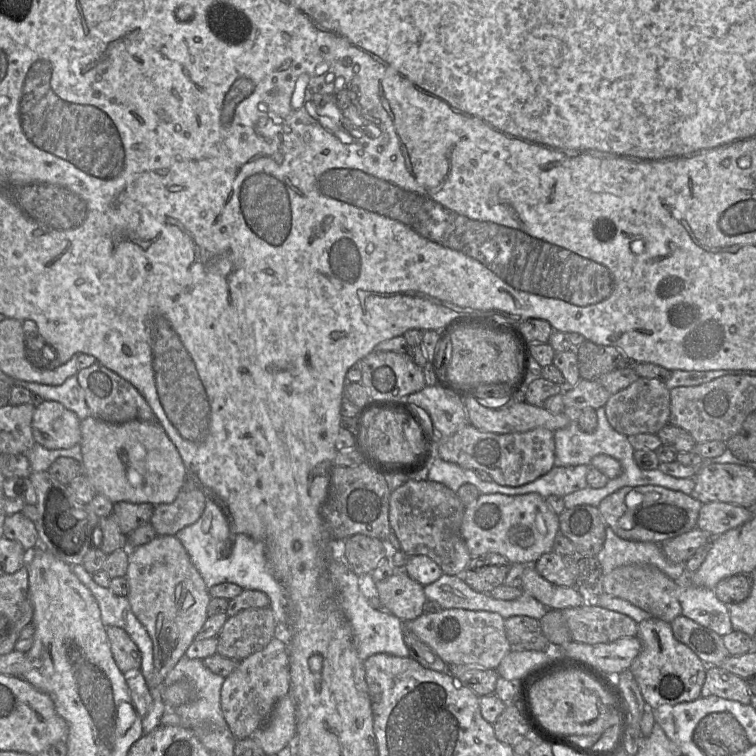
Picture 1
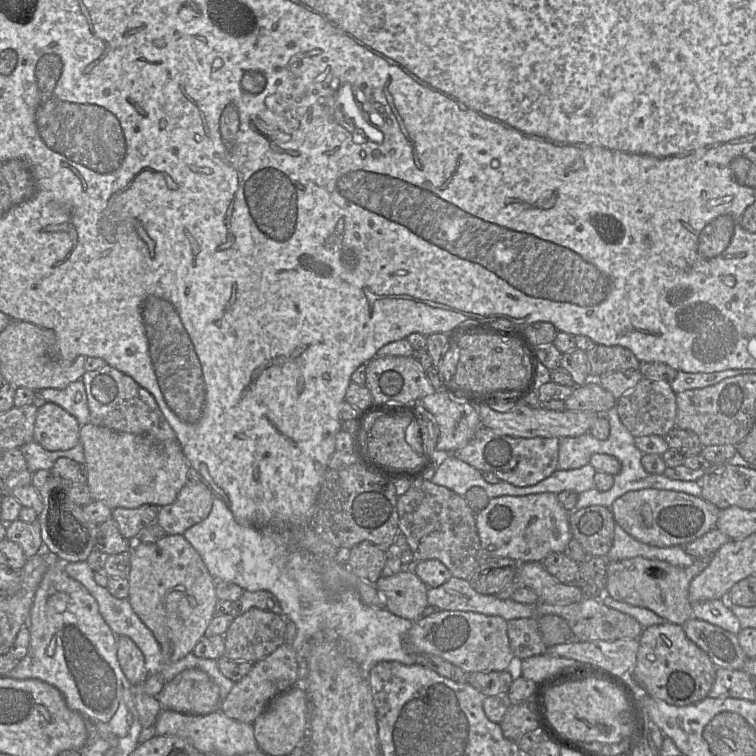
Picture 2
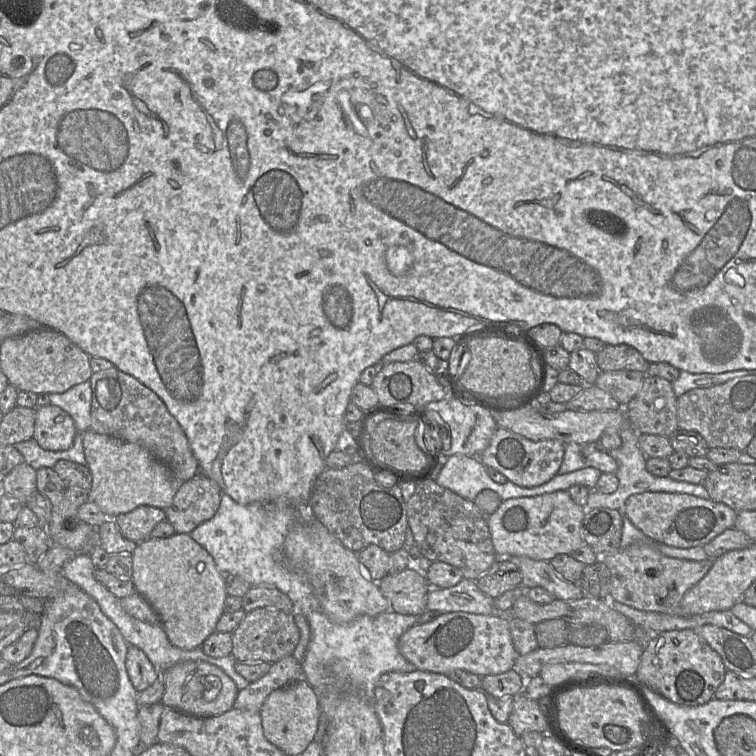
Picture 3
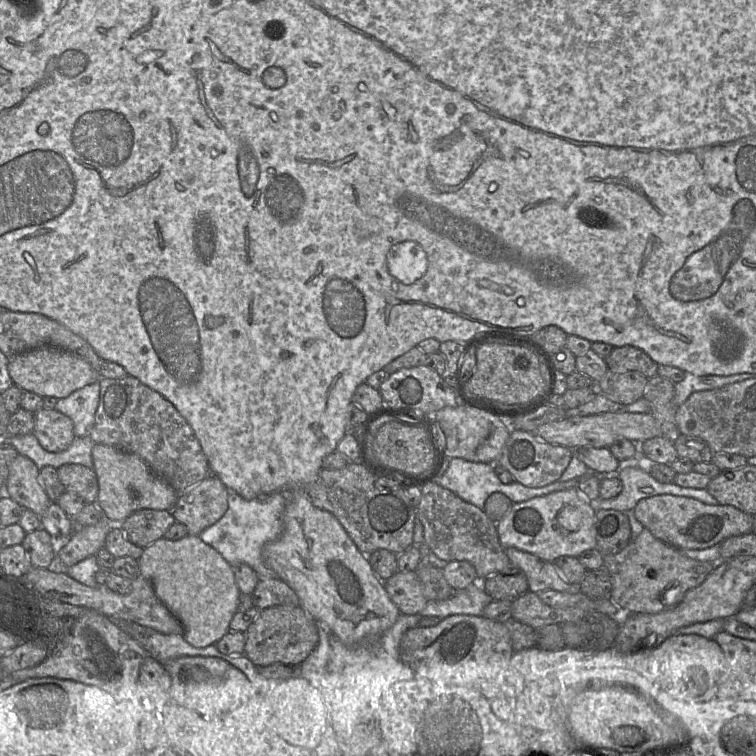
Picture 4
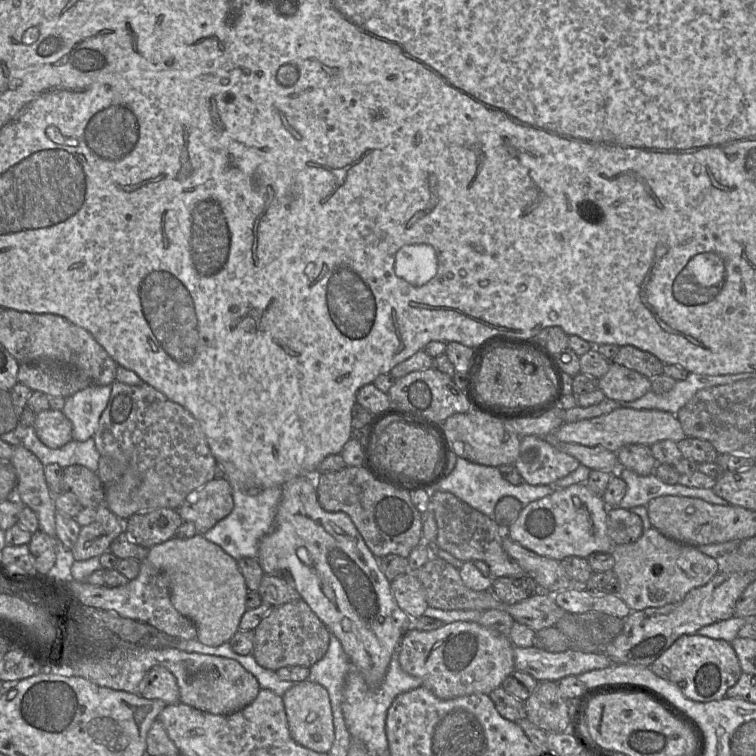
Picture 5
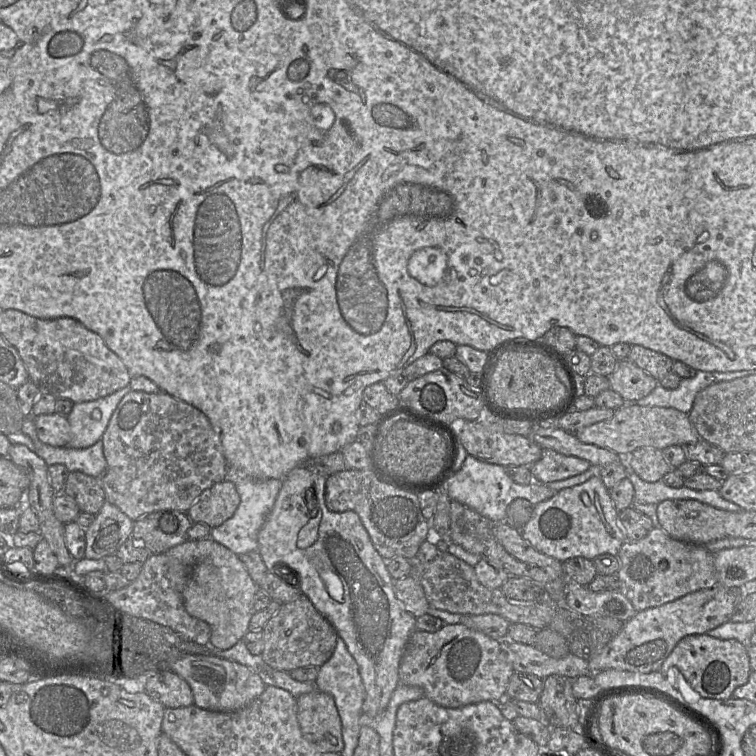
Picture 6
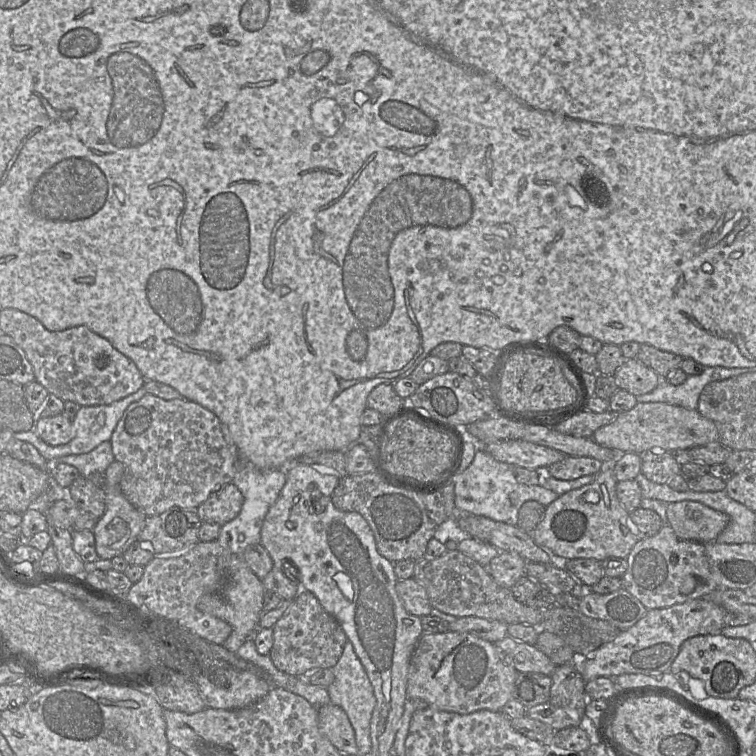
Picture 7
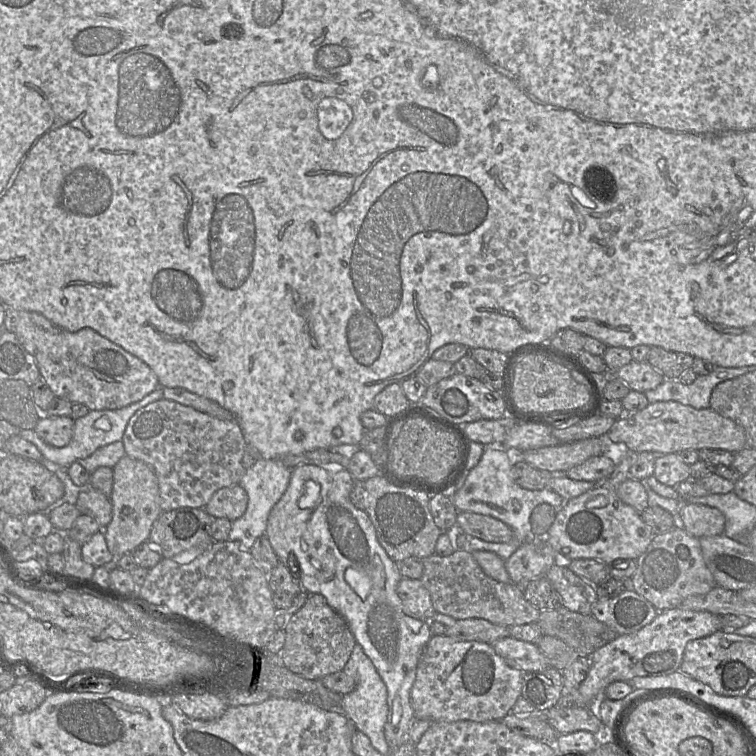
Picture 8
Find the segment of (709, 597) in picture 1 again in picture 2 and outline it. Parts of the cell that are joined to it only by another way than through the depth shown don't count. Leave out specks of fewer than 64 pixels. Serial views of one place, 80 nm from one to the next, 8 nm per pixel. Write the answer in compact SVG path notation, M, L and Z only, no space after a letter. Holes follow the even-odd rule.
M726 598L692 603L692 610L693 618L719 626L733 634L738 634L742 629Z

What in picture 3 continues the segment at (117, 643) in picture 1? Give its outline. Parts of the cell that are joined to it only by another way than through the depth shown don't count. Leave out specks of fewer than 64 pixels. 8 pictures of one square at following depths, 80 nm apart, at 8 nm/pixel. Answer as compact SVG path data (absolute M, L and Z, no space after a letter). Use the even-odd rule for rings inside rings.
M133 645L128 646L125 666L134 688L140 692L162 675L156 670L147 655Z

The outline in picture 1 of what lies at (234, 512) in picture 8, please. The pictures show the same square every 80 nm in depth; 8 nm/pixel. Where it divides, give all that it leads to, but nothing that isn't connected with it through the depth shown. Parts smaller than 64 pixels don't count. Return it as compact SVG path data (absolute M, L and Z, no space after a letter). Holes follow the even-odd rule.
M186 484L172 503L154 507L150 524L158 535L175 535L198 521L205 509L206 500L203 491Z

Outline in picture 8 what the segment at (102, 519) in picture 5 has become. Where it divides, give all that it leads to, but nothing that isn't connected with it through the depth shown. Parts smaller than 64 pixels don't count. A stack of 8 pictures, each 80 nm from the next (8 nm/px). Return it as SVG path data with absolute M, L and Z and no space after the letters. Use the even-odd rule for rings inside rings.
M124 456L113 467L113 489L110 496L112 505L111 522L102 529L107 547L113 559L119 559L148 542L155 520L162 514L159 484L153 469L145 462Z

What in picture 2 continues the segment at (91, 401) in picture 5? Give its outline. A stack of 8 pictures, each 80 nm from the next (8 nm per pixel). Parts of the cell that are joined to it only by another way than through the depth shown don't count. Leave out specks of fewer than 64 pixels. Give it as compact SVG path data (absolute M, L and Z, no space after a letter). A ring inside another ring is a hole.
M81 379L71 382L63 389L44 388L38 392L48 402L53 402L72 414L81 426L90 422L86 389Z

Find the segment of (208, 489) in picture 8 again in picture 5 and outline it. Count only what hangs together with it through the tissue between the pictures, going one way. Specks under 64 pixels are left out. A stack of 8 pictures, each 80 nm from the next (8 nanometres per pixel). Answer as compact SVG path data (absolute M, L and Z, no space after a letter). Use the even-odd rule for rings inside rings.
M117 380L112 383L108 403L92 438L99 454L119 466L118 479L105 487L105 505L124 521L144 511L177 510L189 494L218 476L218 464L198 421L185 408L146 383L139 386Z

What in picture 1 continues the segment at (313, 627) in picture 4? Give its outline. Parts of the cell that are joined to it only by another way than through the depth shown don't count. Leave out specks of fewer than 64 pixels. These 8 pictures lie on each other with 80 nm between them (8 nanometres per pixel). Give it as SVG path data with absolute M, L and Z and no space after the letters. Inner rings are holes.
M270 608L242 610L223 625L217 636L217 653L241 661L266 647L275 637L277 625Z

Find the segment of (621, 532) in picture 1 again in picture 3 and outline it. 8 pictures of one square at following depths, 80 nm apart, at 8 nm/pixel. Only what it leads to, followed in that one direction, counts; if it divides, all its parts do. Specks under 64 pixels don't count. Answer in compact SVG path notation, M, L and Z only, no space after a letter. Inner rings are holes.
M668 492L633 494L625 502L624 513L646 537L678 548L704 546L726 529L733 528L738 514L723 503L694 495Z

